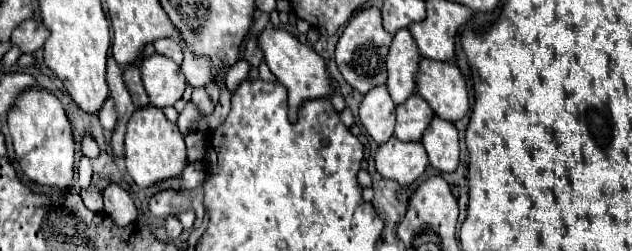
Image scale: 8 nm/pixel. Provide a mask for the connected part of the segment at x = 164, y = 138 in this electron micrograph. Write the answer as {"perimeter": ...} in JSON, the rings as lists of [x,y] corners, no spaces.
{"perimeter":[[[147,107],[147,109],[137,109],[127,123],[127,135],[125,135],[125,165],[133,181],[145,189],[151,187],[159,181],[181,177],[185,165],[187,165],[187,155],[185,155],[185,143],[183,143],[183,133],[179,127],[163,115],[161,109],[157,107]]]}

